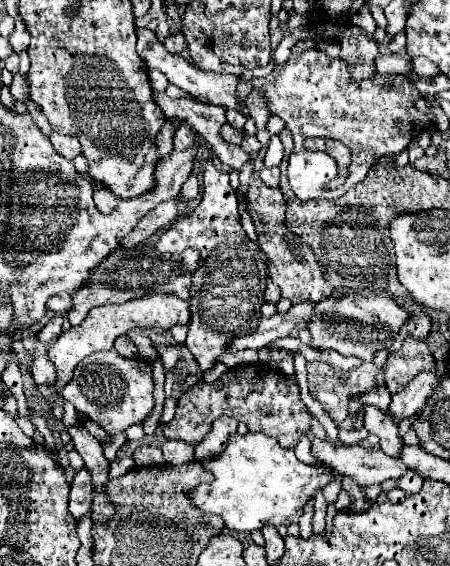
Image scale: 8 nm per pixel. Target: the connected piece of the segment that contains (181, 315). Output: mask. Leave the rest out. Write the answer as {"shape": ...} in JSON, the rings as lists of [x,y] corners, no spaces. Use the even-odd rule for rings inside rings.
{"shape":[[[149,294],[137,300],[129,300],[125,304],[113,304],[113,306],[99,306],[93,308],[89,312],[89,316],[79,324],[73,326],[71,330],[63,332],[57,340],[53,340],[49,344],[49,360],[55,366],[57,372],[57,380],[55,380],[55,396],[51,402],[51,420],[53,422],[61,422],[63,418],[63,406],[65,400],[61,396],[61,388],[65,388],[65,384],[69,384],[71,376],[73,376],[73,368],[89,354],[93,352],[101,352],[101,350],[111,350],[113,342],[117,336],[123,336],[129,328],[155,328],[159,332],[169,330],[175,324],[187,324],[189,322],[189,302],[177,298],[177,296],[169,296],[169,294]]]}

